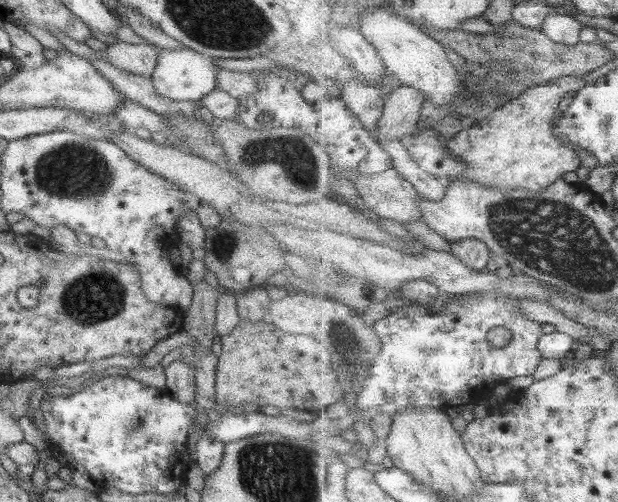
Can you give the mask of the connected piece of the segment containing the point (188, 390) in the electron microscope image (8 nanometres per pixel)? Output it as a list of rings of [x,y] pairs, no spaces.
[[[174,360],[165,369],[166,389],[172,398],[184,403],[195,403],[195,366],[181,360]]]

